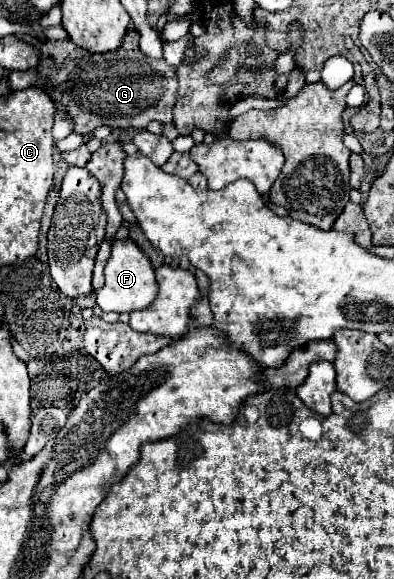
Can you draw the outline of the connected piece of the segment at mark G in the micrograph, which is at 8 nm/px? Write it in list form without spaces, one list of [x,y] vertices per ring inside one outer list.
[[[130,29],[122,39],[122,45],[104,55],[88,53],[72,41],[46,41],[40,45],[40,53],[40,75],[46,81],[46,85],[40,87],[58,89],[58,101],[76,121],[76,133],[86,135],[102,125],[114,129],[146,129],[154,119],[160,123],[172,123],[172,107],[178,91],[176,67],[142,55],[136,31]]]

